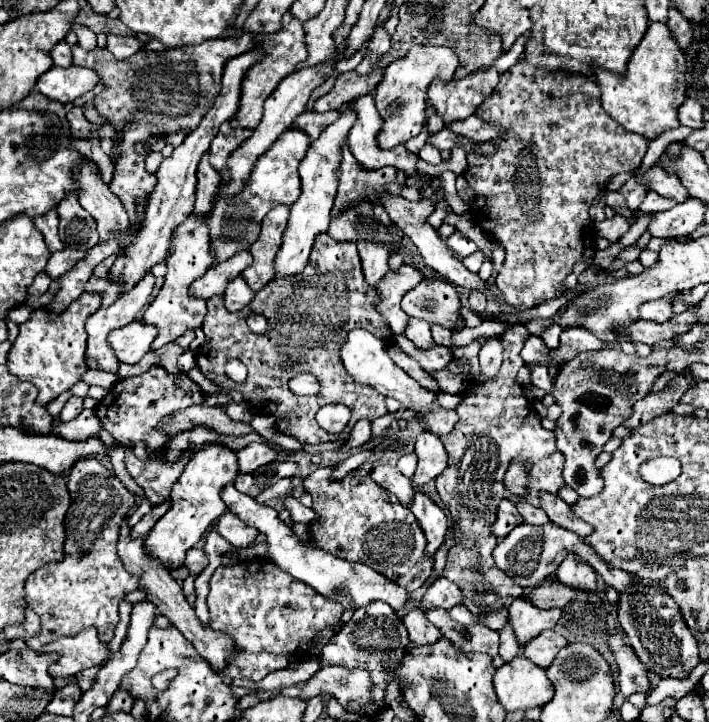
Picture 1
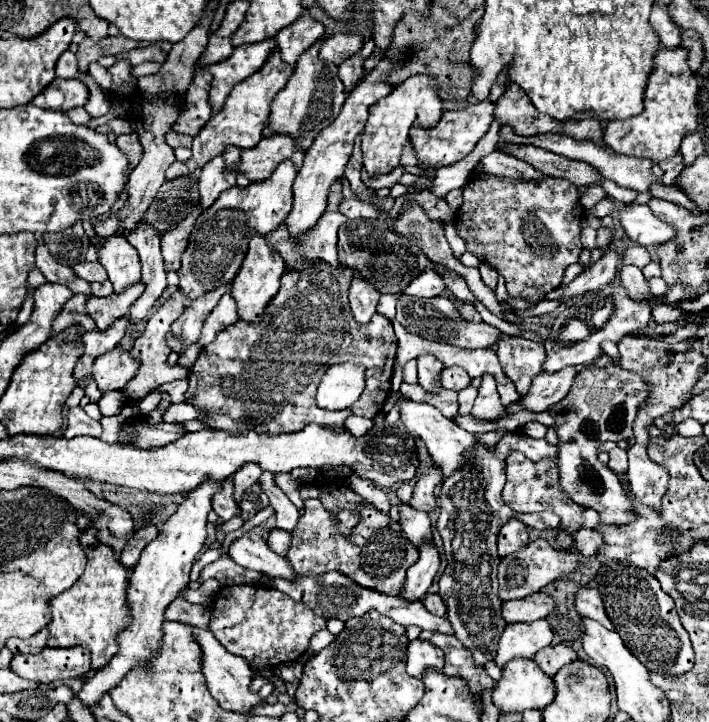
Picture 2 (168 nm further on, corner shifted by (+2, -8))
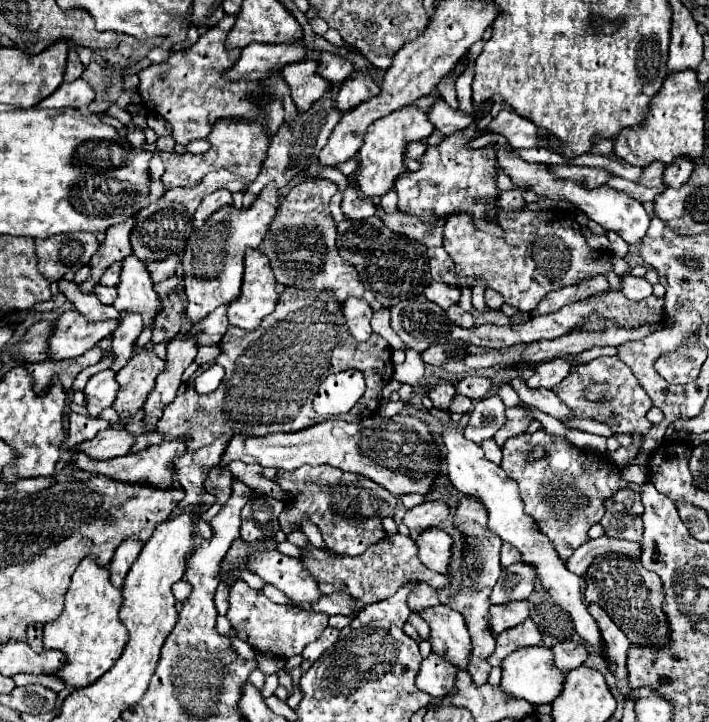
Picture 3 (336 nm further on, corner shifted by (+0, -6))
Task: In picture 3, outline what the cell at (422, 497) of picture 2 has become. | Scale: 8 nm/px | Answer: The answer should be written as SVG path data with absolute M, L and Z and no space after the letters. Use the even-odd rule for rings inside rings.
M428 500L406 510L404 524L410 528L410 538L416 538L420 530L438 526L442 520L446 520L448 514L450 514L448 504L438 502L438 500Z

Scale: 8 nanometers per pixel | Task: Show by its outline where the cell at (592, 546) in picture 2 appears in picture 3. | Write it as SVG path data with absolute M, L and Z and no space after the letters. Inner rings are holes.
M600 536L596 540L588 540L582 548L578 548L568 560L566 560L566 568L570 572L574 572L576 576L584 576L586 568L592 564L592 560L596 556L602 556L606 552L618 552L618 554L632 554L632 556L640 556L640 548L634 542L628 540L616 540L610 536Z

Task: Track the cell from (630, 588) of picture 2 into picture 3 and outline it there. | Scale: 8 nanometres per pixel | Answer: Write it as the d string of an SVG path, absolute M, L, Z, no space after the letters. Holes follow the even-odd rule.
M604 554L598 556L590 568L588 568L588 584L584 590L584 598L588 602L594 602L598 606L602 606L606 610L606 614L610 614L610 618L624 630L624 634L630 638L632 644L636 646L666 646L670 642L670 622L666 612L662 610L664 604L664 586L662 580L658 578L658 574L646 570L640 562L640 558L632 558L632 556L624 556L624 554Z

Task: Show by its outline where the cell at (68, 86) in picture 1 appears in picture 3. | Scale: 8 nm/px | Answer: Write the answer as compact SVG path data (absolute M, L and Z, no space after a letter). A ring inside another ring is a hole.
M82 78L62 84L54 94L44 98L38 106L40 108L84 108L94 100L94 90Z

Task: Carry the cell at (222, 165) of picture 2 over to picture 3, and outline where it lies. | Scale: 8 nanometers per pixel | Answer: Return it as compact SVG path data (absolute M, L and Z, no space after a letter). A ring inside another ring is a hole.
M216 190L216 192L208 194L208 196L200 202L200 206L196 208L196 212L194 212L194 226L200 228L200 226L204 224L204 220L206 220L210 214L214 214L214 210L218 210L218 208L222 208L222 206L226 206L226 204L232 204L232 192L230 192L230 190Z

